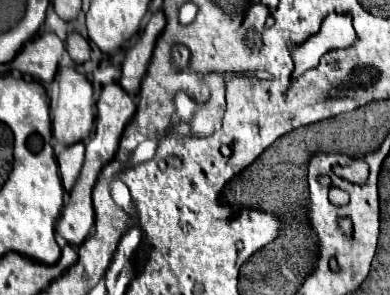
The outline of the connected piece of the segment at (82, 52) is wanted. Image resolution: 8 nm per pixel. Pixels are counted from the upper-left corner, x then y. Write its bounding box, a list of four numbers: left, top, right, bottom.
[67,32,91,64]

